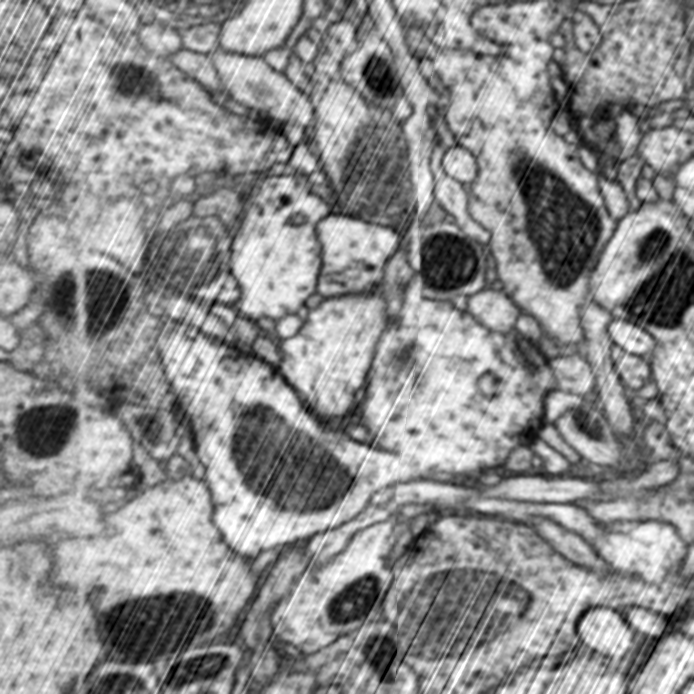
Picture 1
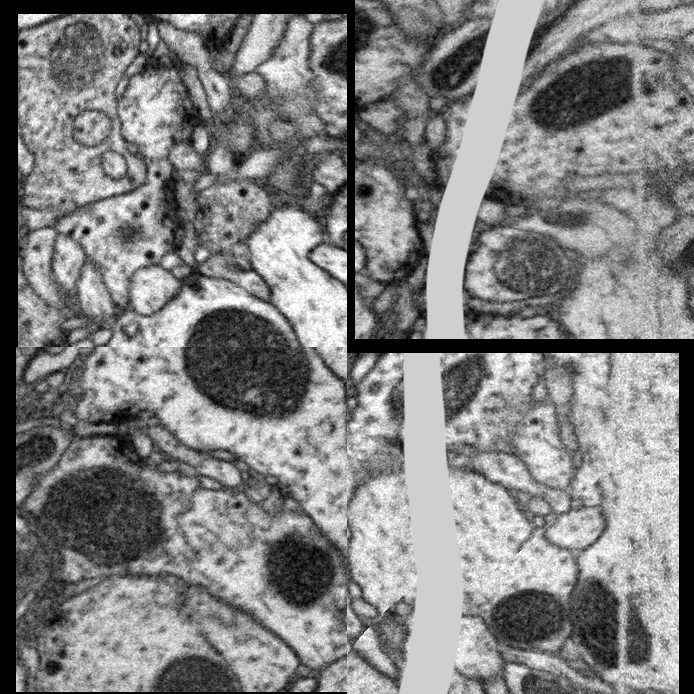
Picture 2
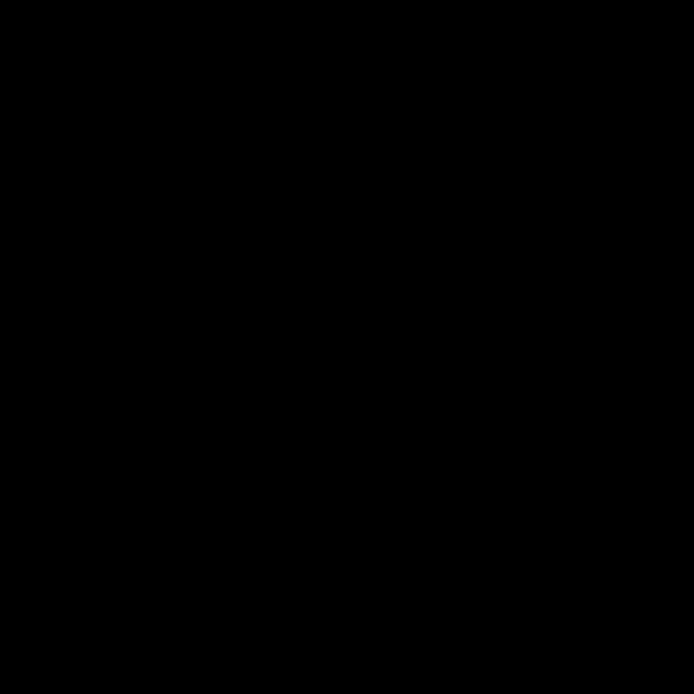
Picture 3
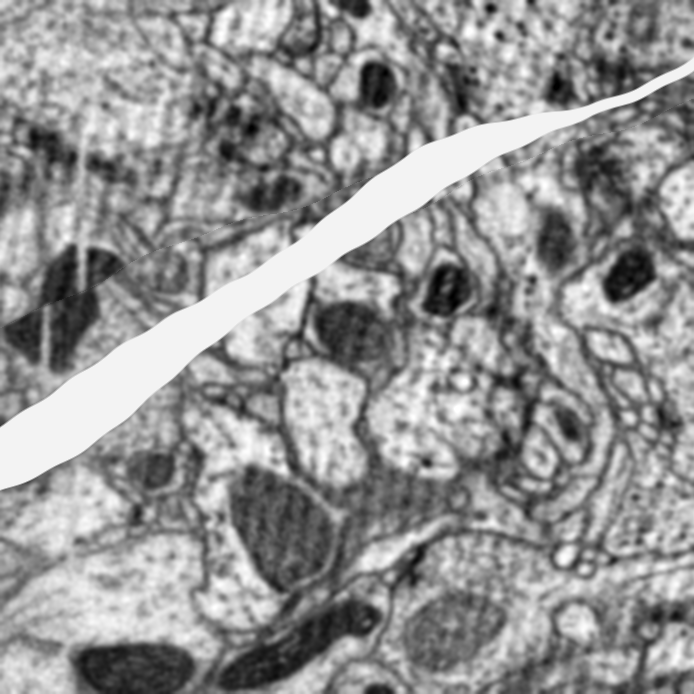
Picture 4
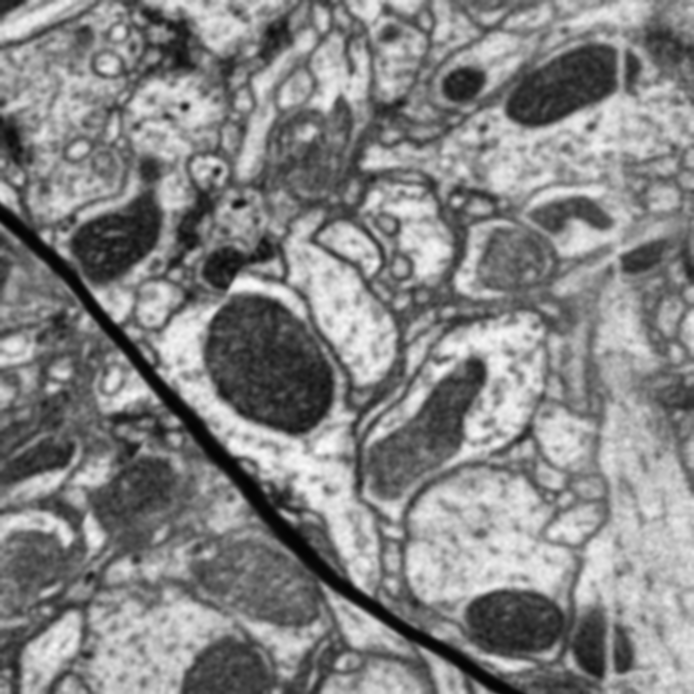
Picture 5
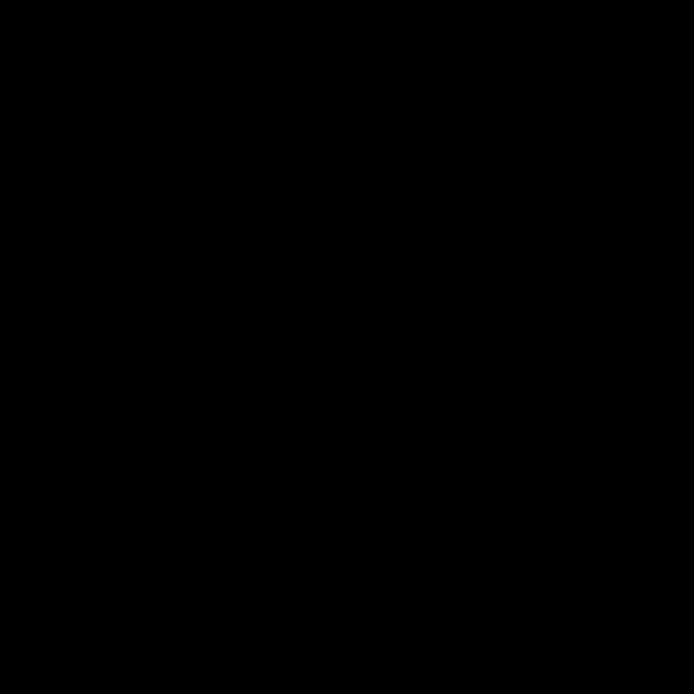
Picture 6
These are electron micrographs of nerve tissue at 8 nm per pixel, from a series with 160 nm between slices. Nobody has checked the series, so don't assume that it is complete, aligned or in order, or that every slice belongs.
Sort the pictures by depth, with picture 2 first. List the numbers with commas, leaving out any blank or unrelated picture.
2, 5, 1, 4

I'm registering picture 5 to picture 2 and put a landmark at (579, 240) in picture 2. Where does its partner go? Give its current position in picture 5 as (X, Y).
(557, 231)

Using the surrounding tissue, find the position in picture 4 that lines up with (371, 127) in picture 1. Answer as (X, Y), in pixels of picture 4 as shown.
(377, 114)

